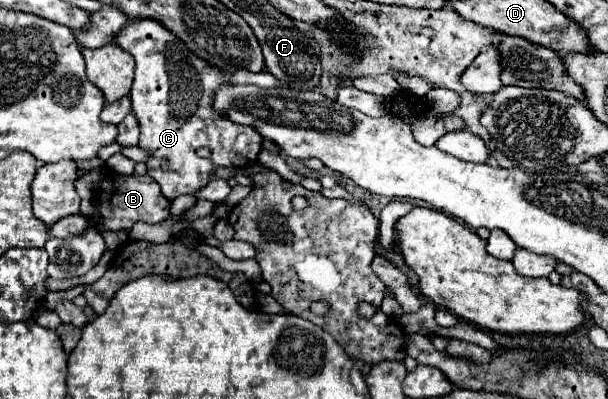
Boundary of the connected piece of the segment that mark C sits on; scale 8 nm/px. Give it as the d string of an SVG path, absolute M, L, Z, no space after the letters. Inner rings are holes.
M130 20L120 30L120 36L116 36L116 44L130 52L136 60L130 100L132 112L140 124L138 146L148 154L148 174L160 184L162 194L170 202L180 194L198 194L208 184L208 178L216 168L244 168L256 164L258 154L262 150L262 136L256 134L254 128L232 124L230 120L224 120L224 116L216 116L212 112L212 88L216 88L216 84L226 82L224 74L218 68L208 68L208 64L192 56L192 52L180 40L176 40L172 32L166 32L162 24L156 24L152 20ZM200 148L206 148L210 154L206 158L200 158Z

